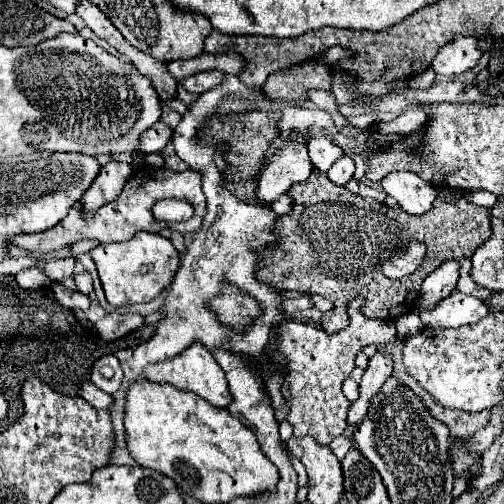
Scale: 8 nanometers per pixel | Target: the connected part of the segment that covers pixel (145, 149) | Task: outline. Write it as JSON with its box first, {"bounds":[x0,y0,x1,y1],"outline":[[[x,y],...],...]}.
{"bounds":[136,123,172,155],"outline":[[[154,123],[146,133],[144,137],[140,137],[140,143],[138,143],[138,149],[136,153],[144,153],[144,155],[150,155],[150,153],[158,153],[168,141],[170,141],[170,135],[172,129],[164,123]]]}

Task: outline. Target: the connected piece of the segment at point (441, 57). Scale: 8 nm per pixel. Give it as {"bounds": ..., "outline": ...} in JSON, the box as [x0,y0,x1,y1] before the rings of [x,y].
{"bounds":[432,36,483,75],"outline":[[[460,36],[448,43],[432,61],[432,69],[440,75],[460,75],[472,70],[479,62],[483,52],[478,47],[476,37]]]}

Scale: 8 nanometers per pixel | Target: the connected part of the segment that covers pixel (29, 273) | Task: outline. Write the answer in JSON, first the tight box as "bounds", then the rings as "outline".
{"bounds":[14,267,50,289],"outline":[[[30,267],[30,269],[24,269],[24,271],[16,273],[14,279],[24,289],[30,289],[30,287],[36,287],[36,285],[50,285],[50,279],[36,267]]]}

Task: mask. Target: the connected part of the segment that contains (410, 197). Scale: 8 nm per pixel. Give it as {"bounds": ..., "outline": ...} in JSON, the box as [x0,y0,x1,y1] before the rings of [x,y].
{"bounds":[382,173,436,215],"outline":[[[390,173],[382,179],[386,195],[394,197],[402,211],[408,215],[424,215],[432,209],[436,199],[436,189],[430,183],[424,183],[416,173]]]}

